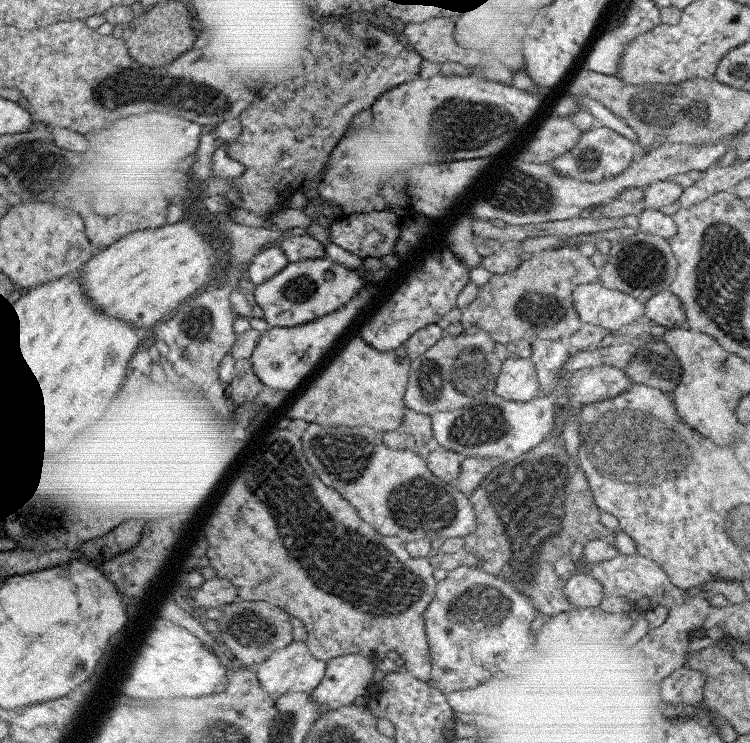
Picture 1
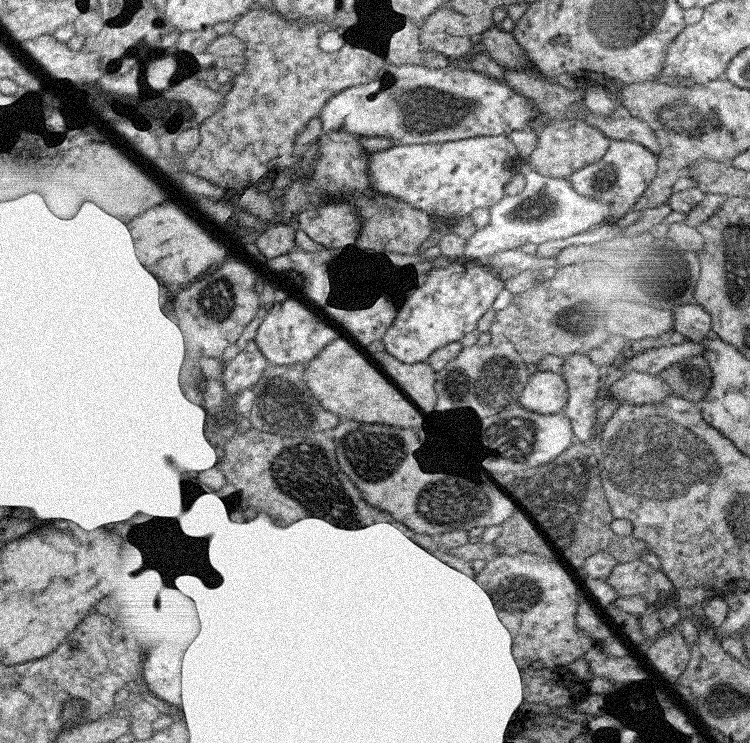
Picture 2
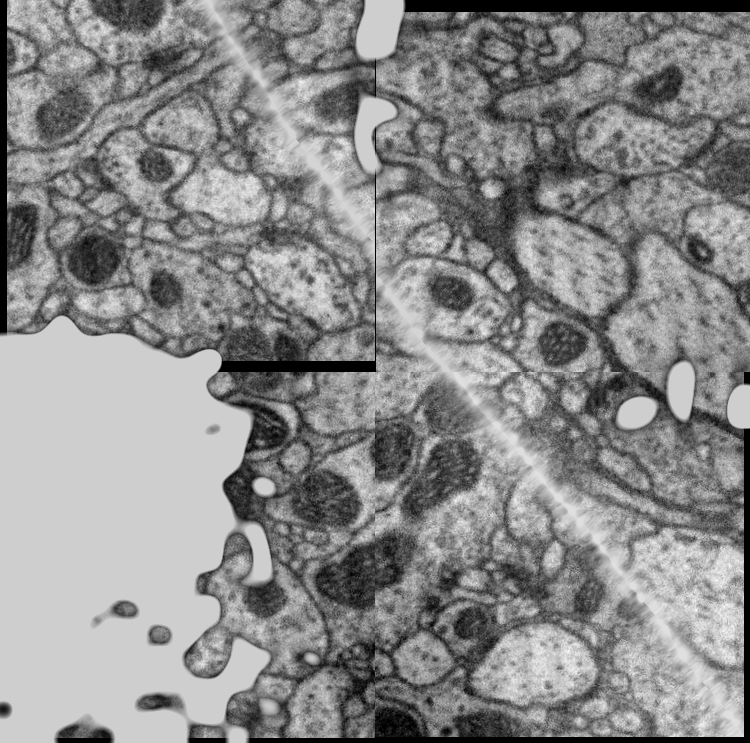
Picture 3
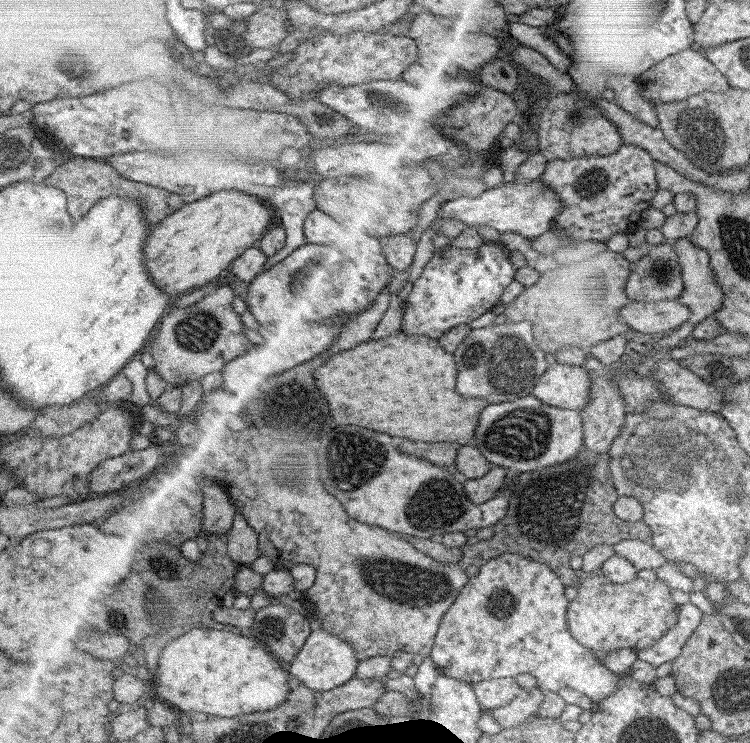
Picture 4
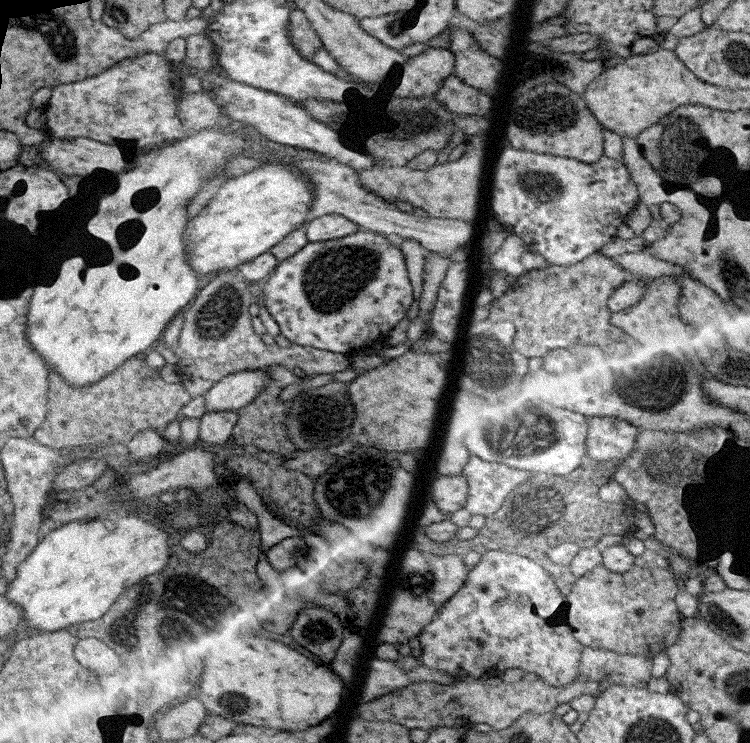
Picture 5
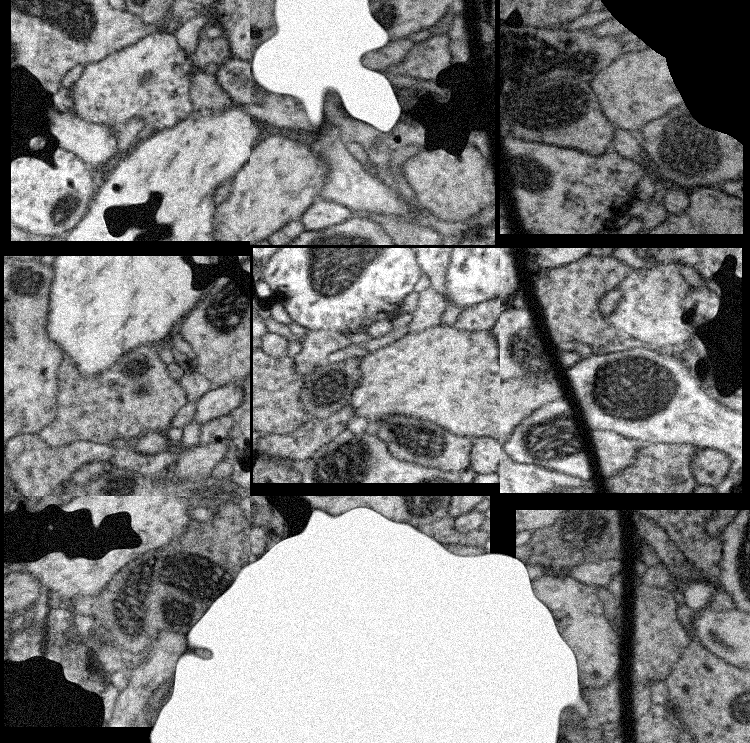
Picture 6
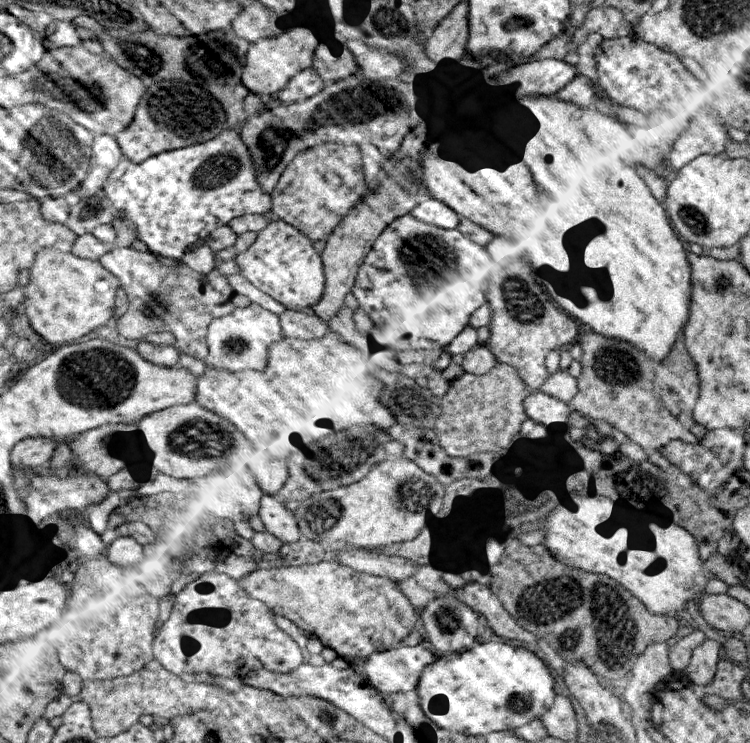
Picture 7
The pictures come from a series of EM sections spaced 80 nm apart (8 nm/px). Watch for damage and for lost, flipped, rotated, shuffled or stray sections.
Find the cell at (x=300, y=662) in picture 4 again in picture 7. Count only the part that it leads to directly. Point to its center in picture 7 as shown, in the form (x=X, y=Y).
(x=395, y=671)

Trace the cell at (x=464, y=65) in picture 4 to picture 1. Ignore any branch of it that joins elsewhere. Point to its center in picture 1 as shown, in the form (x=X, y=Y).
(x=433, y=41)

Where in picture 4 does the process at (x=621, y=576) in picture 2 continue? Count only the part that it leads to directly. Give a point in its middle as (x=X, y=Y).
(x=641, y=556)

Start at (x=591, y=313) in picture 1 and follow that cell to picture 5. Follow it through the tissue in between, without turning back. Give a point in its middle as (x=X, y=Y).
(x=655, y=322)

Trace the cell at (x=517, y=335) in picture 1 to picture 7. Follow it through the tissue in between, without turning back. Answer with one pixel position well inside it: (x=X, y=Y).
(x=164, y=295)

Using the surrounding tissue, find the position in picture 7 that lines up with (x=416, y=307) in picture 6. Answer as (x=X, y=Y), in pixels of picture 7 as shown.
(x=357, y=316)

